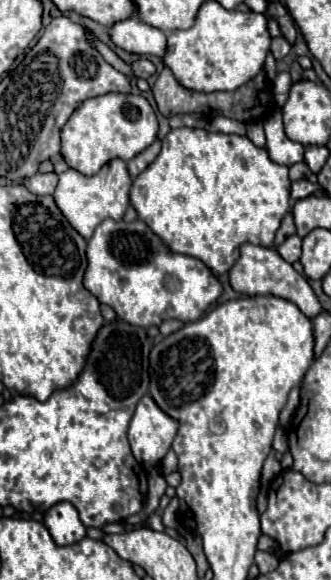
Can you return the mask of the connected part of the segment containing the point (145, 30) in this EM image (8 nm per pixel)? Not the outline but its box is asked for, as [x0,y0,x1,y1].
[109,17,167,57]

